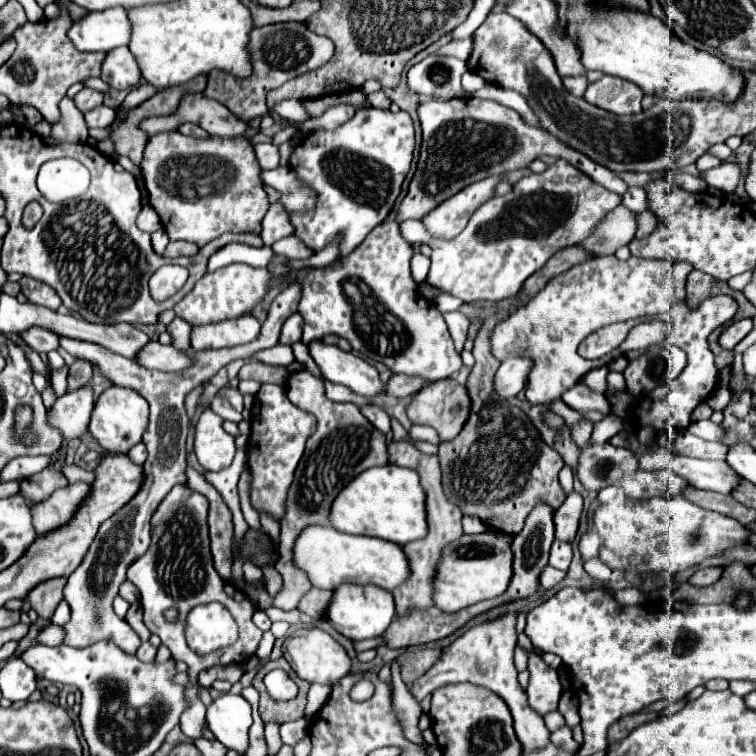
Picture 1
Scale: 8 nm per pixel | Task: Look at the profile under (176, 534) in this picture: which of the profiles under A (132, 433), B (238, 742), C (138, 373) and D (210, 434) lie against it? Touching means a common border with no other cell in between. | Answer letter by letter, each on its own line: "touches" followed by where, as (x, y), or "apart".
A: apart
B: touches (205, 717)
C: touches (149, 532)
D: apart

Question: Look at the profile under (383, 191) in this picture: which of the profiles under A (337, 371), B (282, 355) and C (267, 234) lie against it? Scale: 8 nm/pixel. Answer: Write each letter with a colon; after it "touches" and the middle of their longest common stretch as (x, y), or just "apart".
A: apart
B: apart
C: touches (292, 224)

